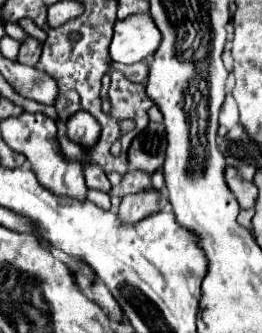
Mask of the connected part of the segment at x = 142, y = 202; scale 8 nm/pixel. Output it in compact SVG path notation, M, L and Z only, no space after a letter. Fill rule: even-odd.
M144 191L136 195L126 195L118 207L118 217L122 223L138 223L140 219L146 219L148 215L154 215L156 211L162 211L166 207L166 199L162 193L156 191Z

